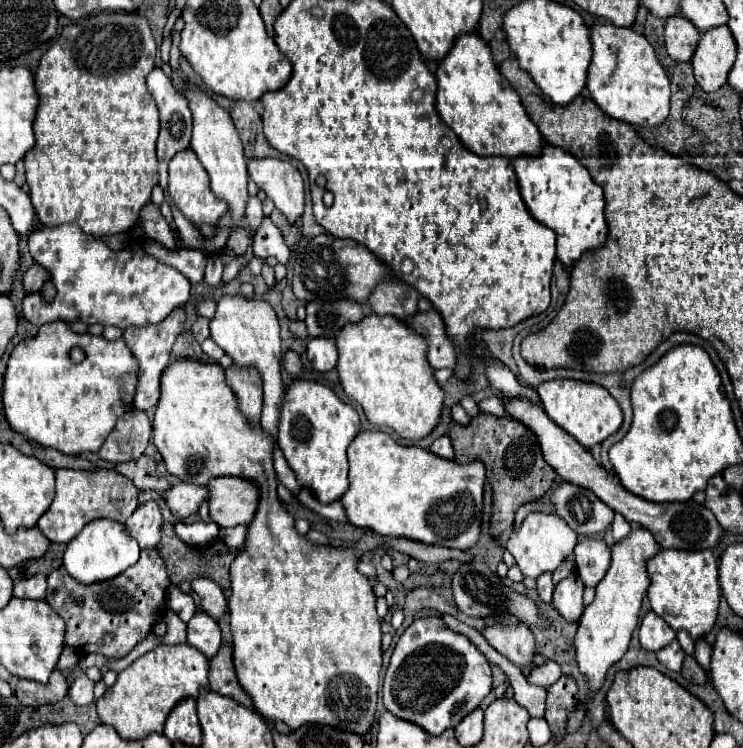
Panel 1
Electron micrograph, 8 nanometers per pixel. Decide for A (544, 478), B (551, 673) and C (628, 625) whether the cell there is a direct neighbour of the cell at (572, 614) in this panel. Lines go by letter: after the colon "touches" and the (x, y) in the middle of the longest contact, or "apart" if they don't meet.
A: apart
B: apart
C: touches (582, 614)

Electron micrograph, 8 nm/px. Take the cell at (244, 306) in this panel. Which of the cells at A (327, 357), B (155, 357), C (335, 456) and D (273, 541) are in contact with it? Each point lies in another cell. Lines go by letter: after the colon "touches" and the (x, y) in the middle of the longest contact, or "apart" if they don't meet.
A: apart
B: apart
C: touches (279, 413)
D: touches (265, 431)

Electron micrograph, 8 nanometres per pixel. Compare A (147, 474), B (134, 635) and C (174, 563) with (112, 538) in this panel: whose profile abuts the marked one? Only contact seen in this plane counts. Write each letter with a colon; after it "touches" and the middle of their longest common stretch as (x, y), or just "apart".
A: apart
B: touches (105, 579)
C: apart

